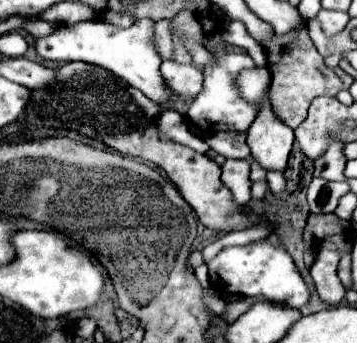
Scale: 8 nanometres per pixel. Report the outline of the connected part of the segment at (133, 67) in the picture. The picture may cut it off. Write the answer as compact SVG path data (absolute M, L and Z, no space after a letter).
M85 20L69 26L61 26L57 32L37 38L35 48L37 54L45 60L57 60L57 62L73 62L73 60L83 60L89 64L97 64L115 76L127 80L133 88L139 88L147 98L153 102L165 104L175 98L175 92L167 88L165 80L161 78L161 62L163 58L159 56L155 44L153 44L153 20L137 20L129 28L117 28L105 20Z

